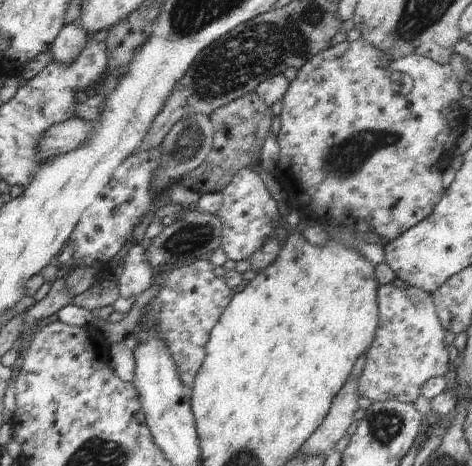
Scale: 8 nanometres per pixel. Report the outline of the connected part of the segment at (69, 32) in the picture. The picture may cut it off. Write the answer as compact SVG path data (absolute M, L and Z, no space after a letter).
M79 19L64 25L56 40L51 43L50 52L53 61L60 62L60 64L74 62L88 44L86 36L88 36L88 33L82 28Z

